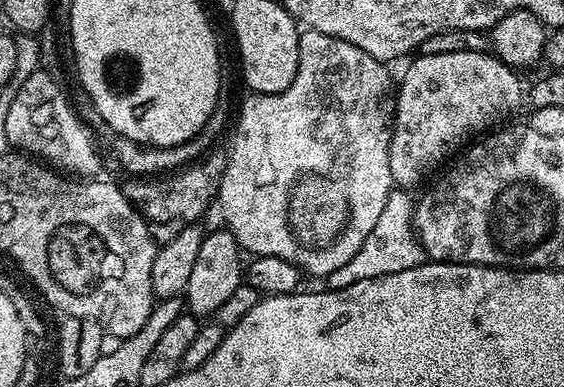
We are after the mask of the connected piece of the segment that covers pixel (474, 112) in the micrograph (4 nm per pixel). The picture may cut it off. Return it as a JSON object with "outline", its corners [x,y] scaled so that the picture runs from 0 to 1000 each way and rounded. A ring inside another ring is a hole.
{"outline":[[[858,129],[784,134],[770,145],[745,140],[730,155],[716,204],[711,212],[707,204],[706,230],[699,243],[702,292],[691,372],[691,444],[697,473],[709,486],[741,478],[771,429],[785,432],[796,416],[793,408],[814,377],[828,380],[846,351],[901,310],[892,305],[904,302],[920,279],[922,253],[926,264],[926,222],[922,233],[922,212],[915,204],[920,202],[917,183],[899,171],[888,150],[881,150],[878,137]]]}

